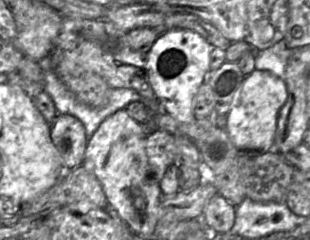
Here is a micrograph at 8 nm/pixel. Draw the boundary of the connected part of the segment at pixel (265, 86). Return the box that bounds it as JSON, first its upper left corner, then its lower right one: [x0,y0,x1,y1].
[226,69,287,151]

